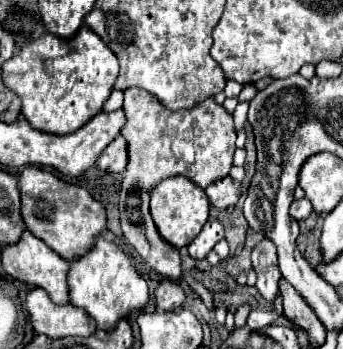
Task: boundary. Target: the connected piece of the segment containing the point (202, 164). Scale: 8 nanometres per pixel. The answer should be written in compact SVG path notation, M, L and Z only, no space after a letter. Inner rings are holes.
M130 87L124 91L122 111L126 115L126 123L120 135L128 145L128 165L122 179L120 191L120 223L126 241L138 251L138 255L158 273L170 279L180 279L180 255L168 243L162 243L158 229L150 217L148 203L150 191L168 177L184 175L194 185L206 187L208 183L226 177L232 167L232 155L236 151L236 131L232 125L232 115L224 111L214 99L202 101L194 109L170 111L158 99L150 97L144 89ZM194 153L194 159L190 157Z

